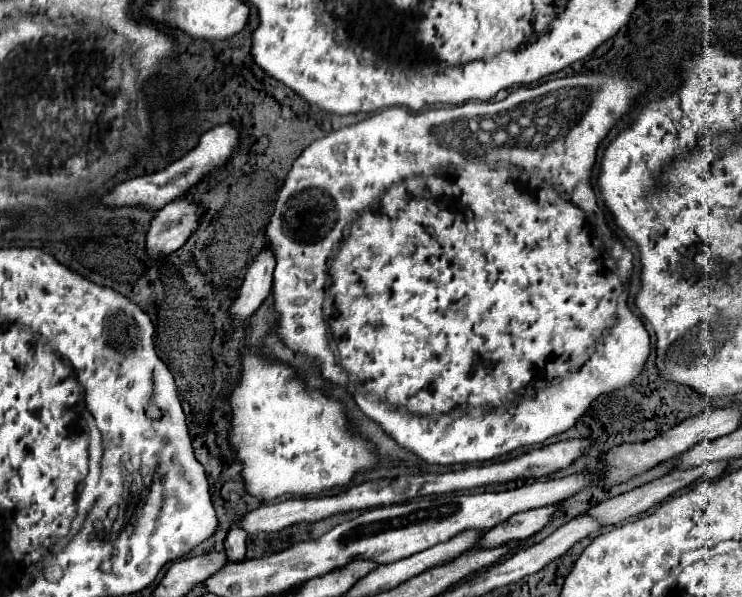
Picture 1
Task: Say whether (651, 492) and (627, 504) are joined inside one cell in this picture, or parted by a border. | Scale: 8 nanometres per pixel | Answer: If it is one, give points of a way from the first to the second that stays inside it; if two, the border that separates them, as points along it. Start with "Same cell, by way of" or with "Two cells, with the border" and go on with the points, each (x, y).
Same cell, by way of (630, 502)

